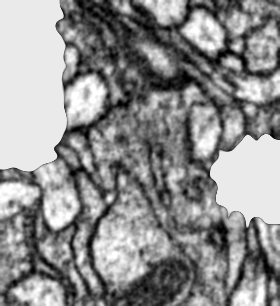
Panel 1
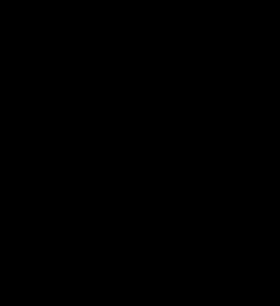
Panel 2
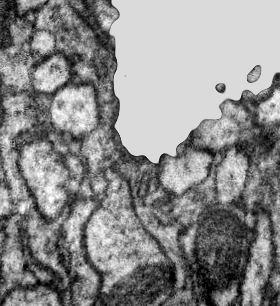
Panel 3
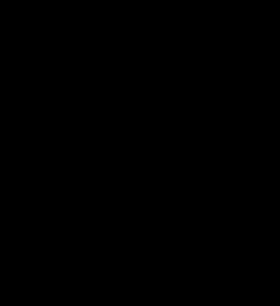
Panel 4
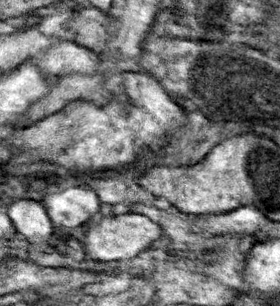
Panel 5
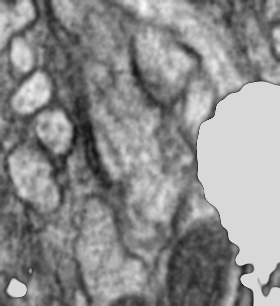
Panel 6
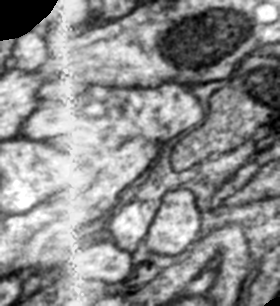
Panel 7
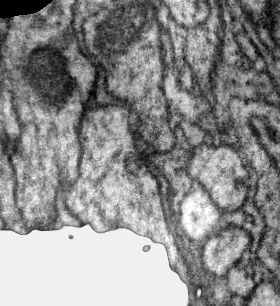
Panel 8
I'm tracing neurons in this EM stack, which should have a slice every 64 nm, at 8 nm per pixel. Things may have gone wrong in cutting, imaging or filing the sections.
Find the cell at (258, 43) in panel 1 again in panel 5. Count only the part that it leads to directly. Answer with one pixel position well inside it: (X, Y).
(92, 27)

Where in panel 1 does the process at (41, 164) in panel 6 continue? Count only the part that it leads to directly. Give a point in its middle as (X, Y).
(60, 201)

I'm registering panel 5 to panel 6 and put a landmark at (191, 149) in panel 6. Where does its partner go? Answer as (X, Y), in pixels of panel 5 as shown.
(120, 73)

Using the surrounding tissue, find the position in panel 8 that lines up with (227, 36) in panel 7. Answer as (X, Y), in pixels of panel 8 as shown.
(50, 62)

